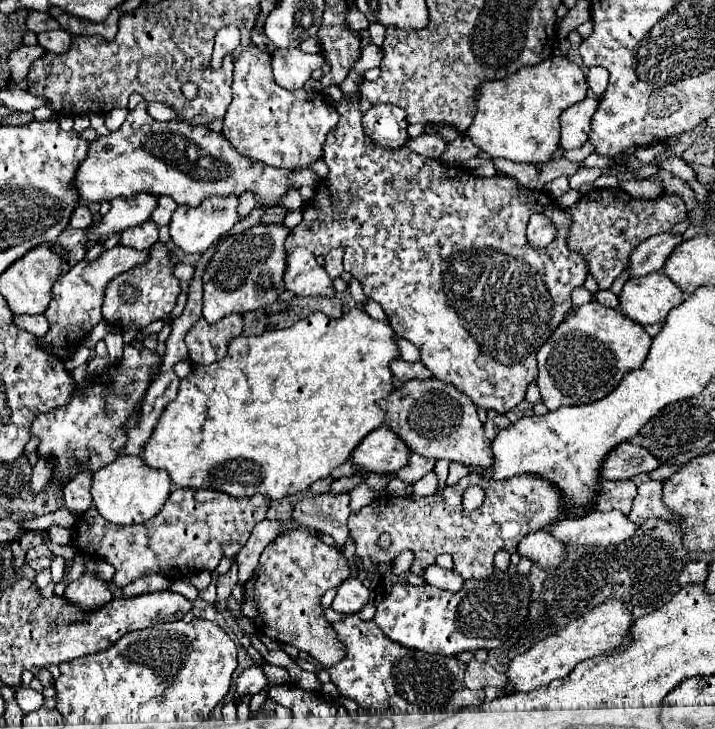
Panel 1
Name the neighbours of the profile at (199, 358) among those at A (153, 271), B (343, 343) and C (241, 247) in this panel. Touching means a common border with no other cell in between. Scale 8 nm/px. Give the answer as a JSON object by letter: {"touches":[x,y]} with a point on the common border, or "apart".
{"A":"apart","B":{"touches":[220,358]},"C":{"touches":[220,318]}}

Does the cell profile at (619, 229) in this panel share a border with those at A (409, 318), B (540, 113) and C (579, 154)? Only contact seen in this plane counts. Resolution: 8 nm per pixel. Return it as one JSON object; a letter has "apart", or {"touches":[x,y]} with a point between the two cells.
{"A":{"touches":[569,247]},"B":"apart","C":"apart"}

